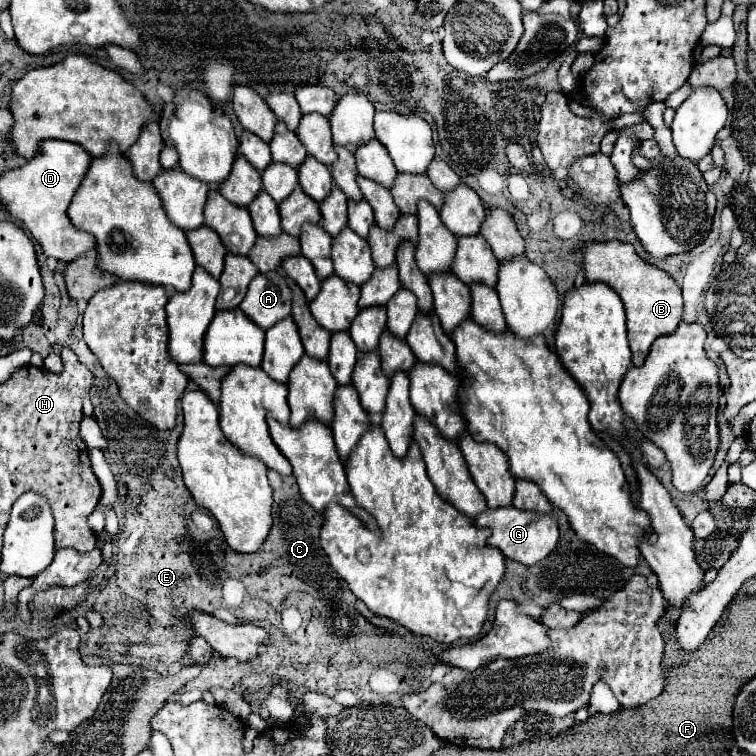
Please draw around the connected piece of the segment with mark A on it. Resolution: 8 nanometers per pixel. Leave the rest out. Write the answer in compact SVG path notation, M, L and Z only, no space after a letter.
M274 272L258 274L240 304L240 310L262 330L270 330L276 322L288 318L292 312L292 292L286 284L286 278Z

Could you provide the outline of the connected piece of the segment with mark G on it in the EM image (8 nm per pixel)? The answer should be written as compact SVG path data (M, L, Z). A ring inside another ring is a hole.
M508 506L506 510L486 510L474 520L476 526L484 526L490 530L488 546L500 548L502 554L510 560L522 562L526 566L532 566L540 560L544 560L558 542L558 520L556 518L534 518L534 514L522 514L522 510L514 510L514 506Z

